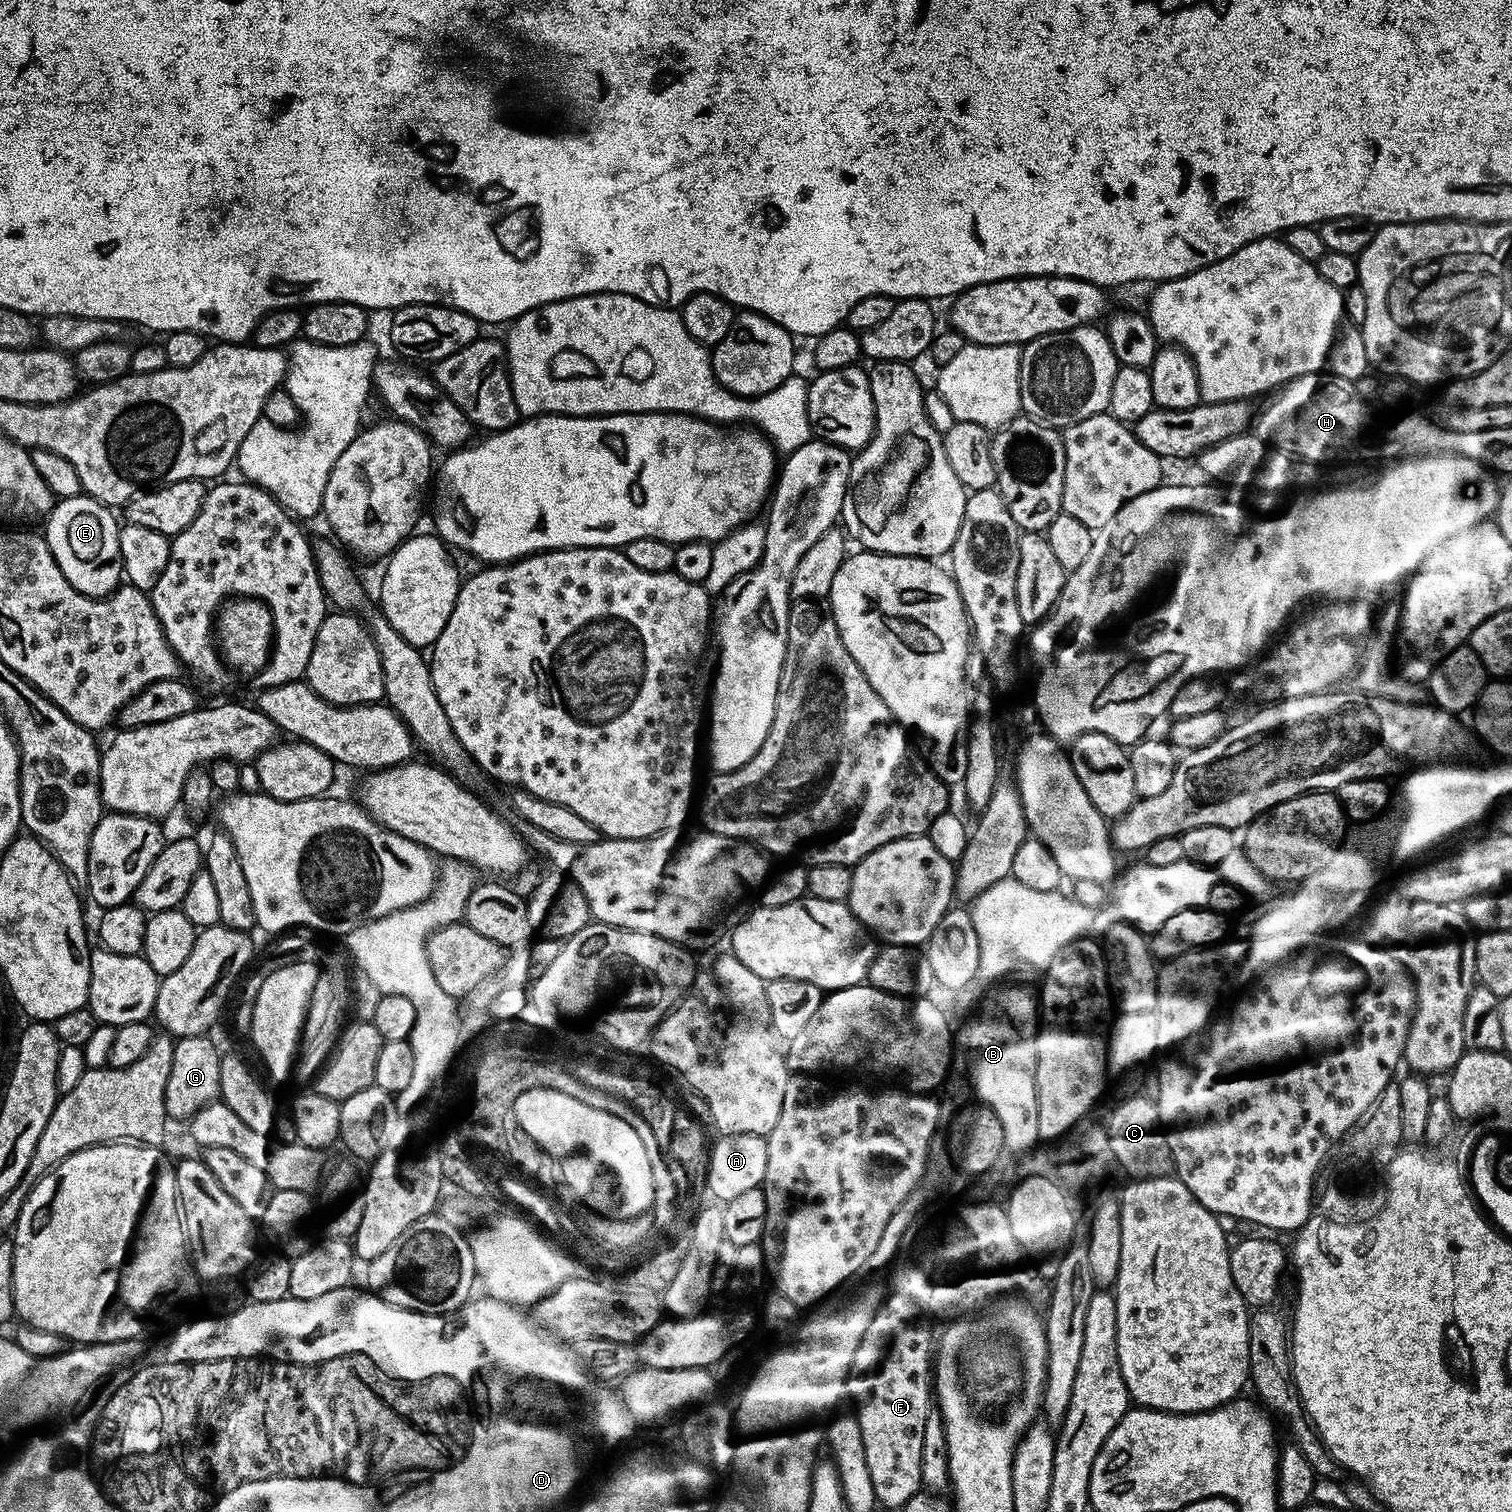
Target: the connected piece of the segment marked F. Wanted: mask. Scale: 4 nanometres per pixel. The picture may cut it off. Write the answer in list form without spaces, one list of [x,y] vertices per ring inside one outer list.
[[[892,1298],[881,1304],[874,1322],[870,1322],[870,1330],[866,1330],[866,1338],[862,1338],[862,1346],[858,1346],[854,1375],[850,1380],[850,1396],[856,1399],[854,1414],[860,1422],[864,1447],[868,1450],[870,1478],[874,1482],[876,1499],[883,1507],[885,1504],[896,1510],[903,1509],[904,1504],[917,1496],[924,1482],[924,1436],[928,1432],[928,1415],[932,1406],[934,1410],[934,1332],[932,1336],[923,1318],[911,1300]]]

